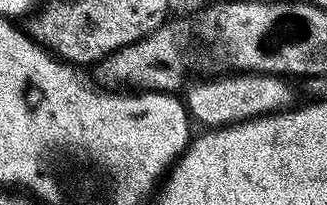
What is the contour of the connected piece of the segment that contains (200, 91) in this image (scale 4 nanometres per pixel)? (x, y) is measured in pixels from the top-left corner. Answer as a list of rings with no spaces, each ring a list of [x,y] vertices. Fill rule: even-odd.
[[[220,73],[217,79],[204,79],[188,91],[186,106],[189,116],[208,129],[231,127],[233,123],[245,123],[248,119],[259,119],[262,115],[274,115],[278,111],[287,111],[297,102],[296,91],[289,80],[282,75],[257,75],[255,73]]]

